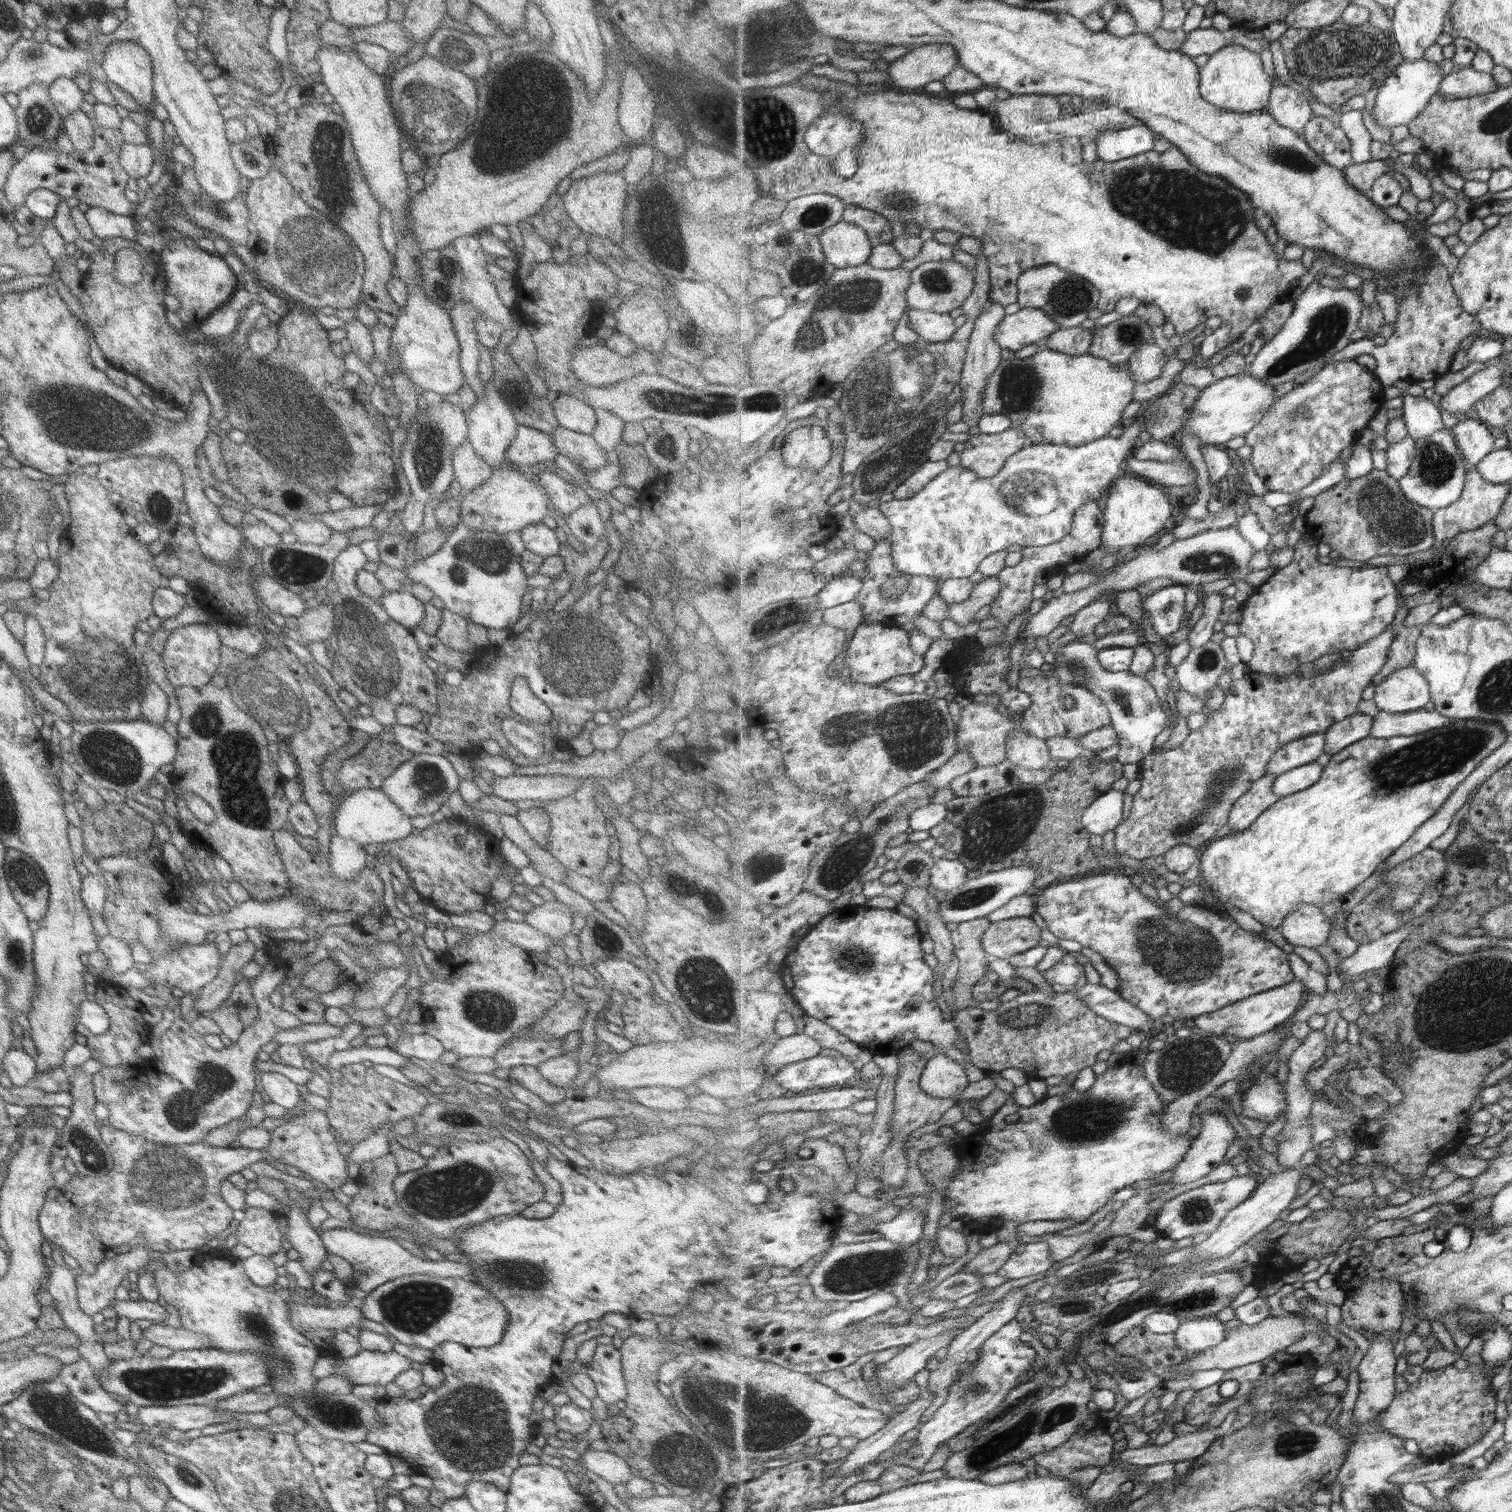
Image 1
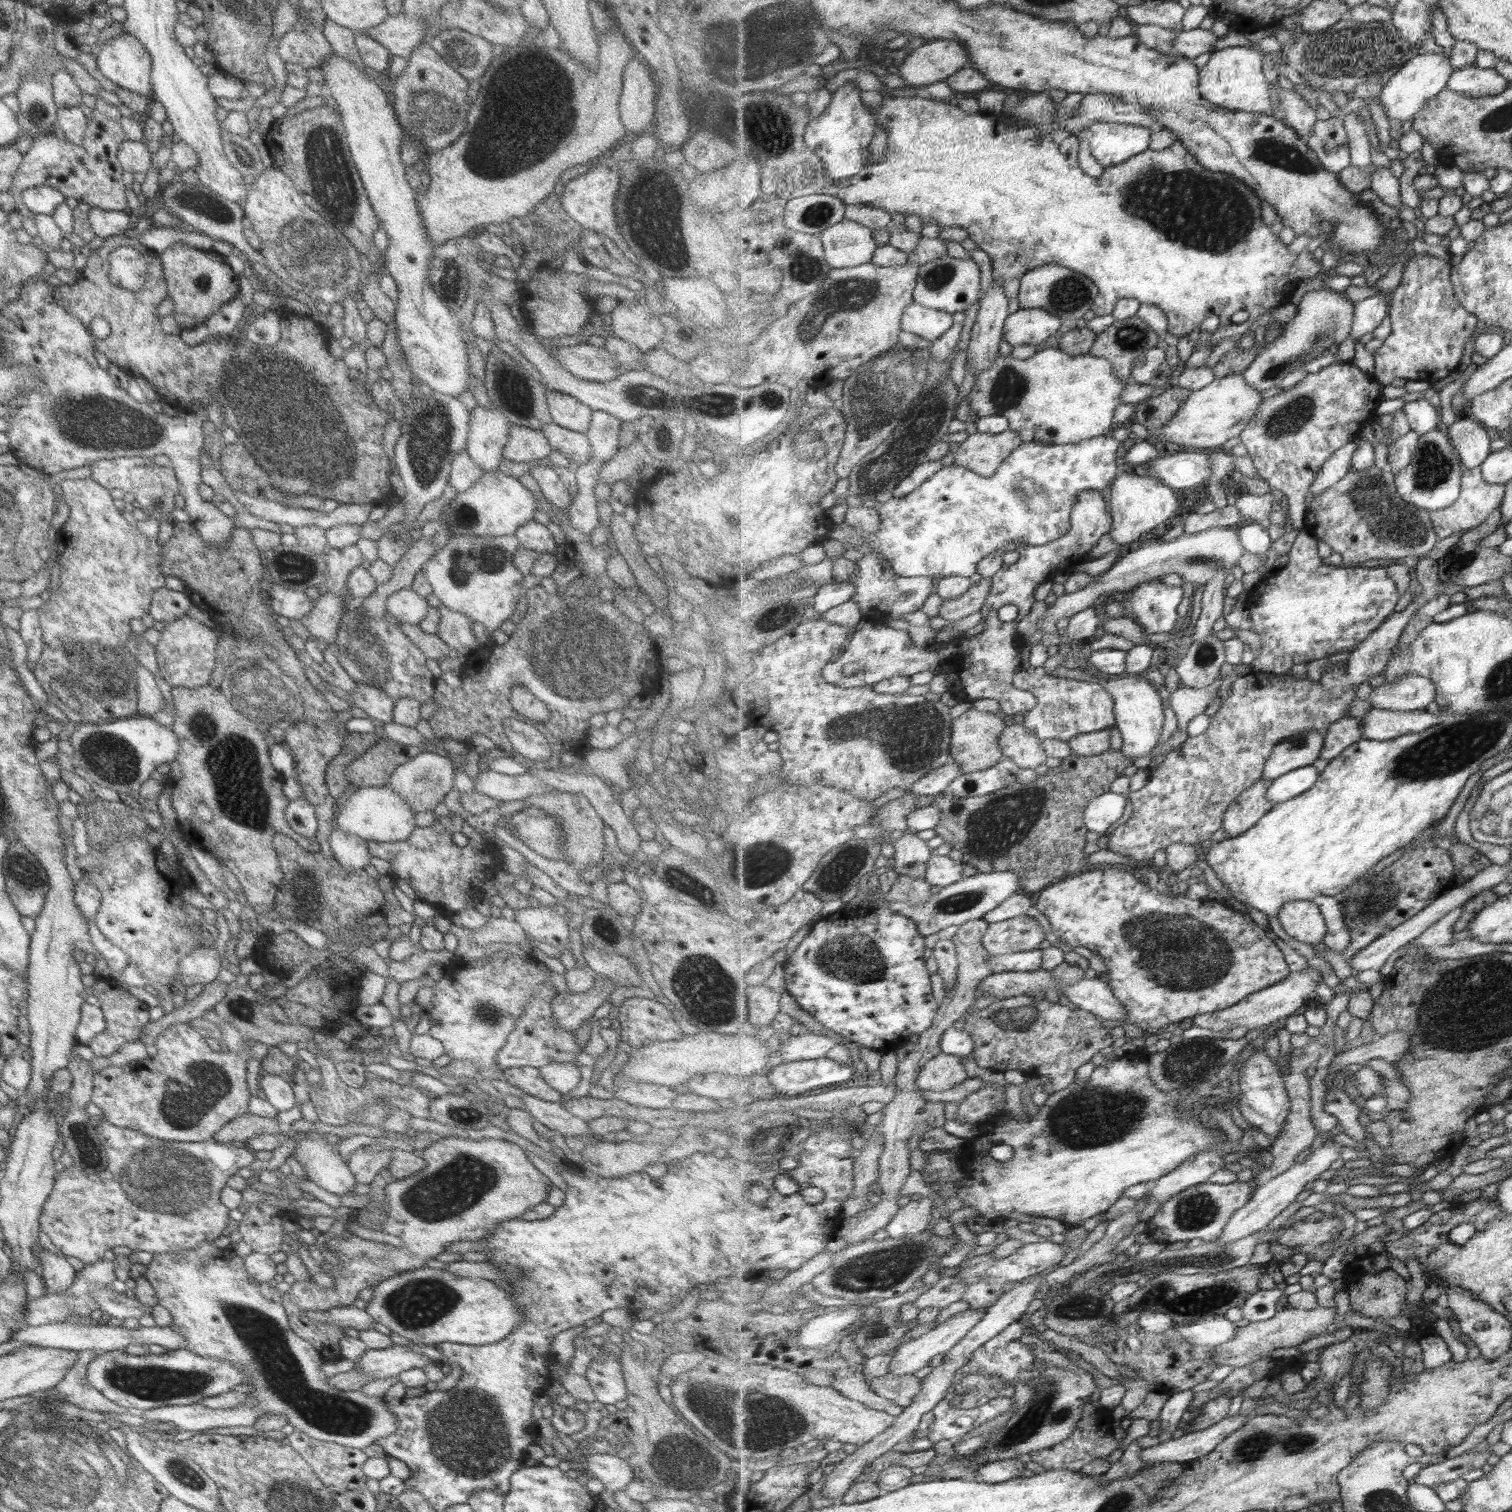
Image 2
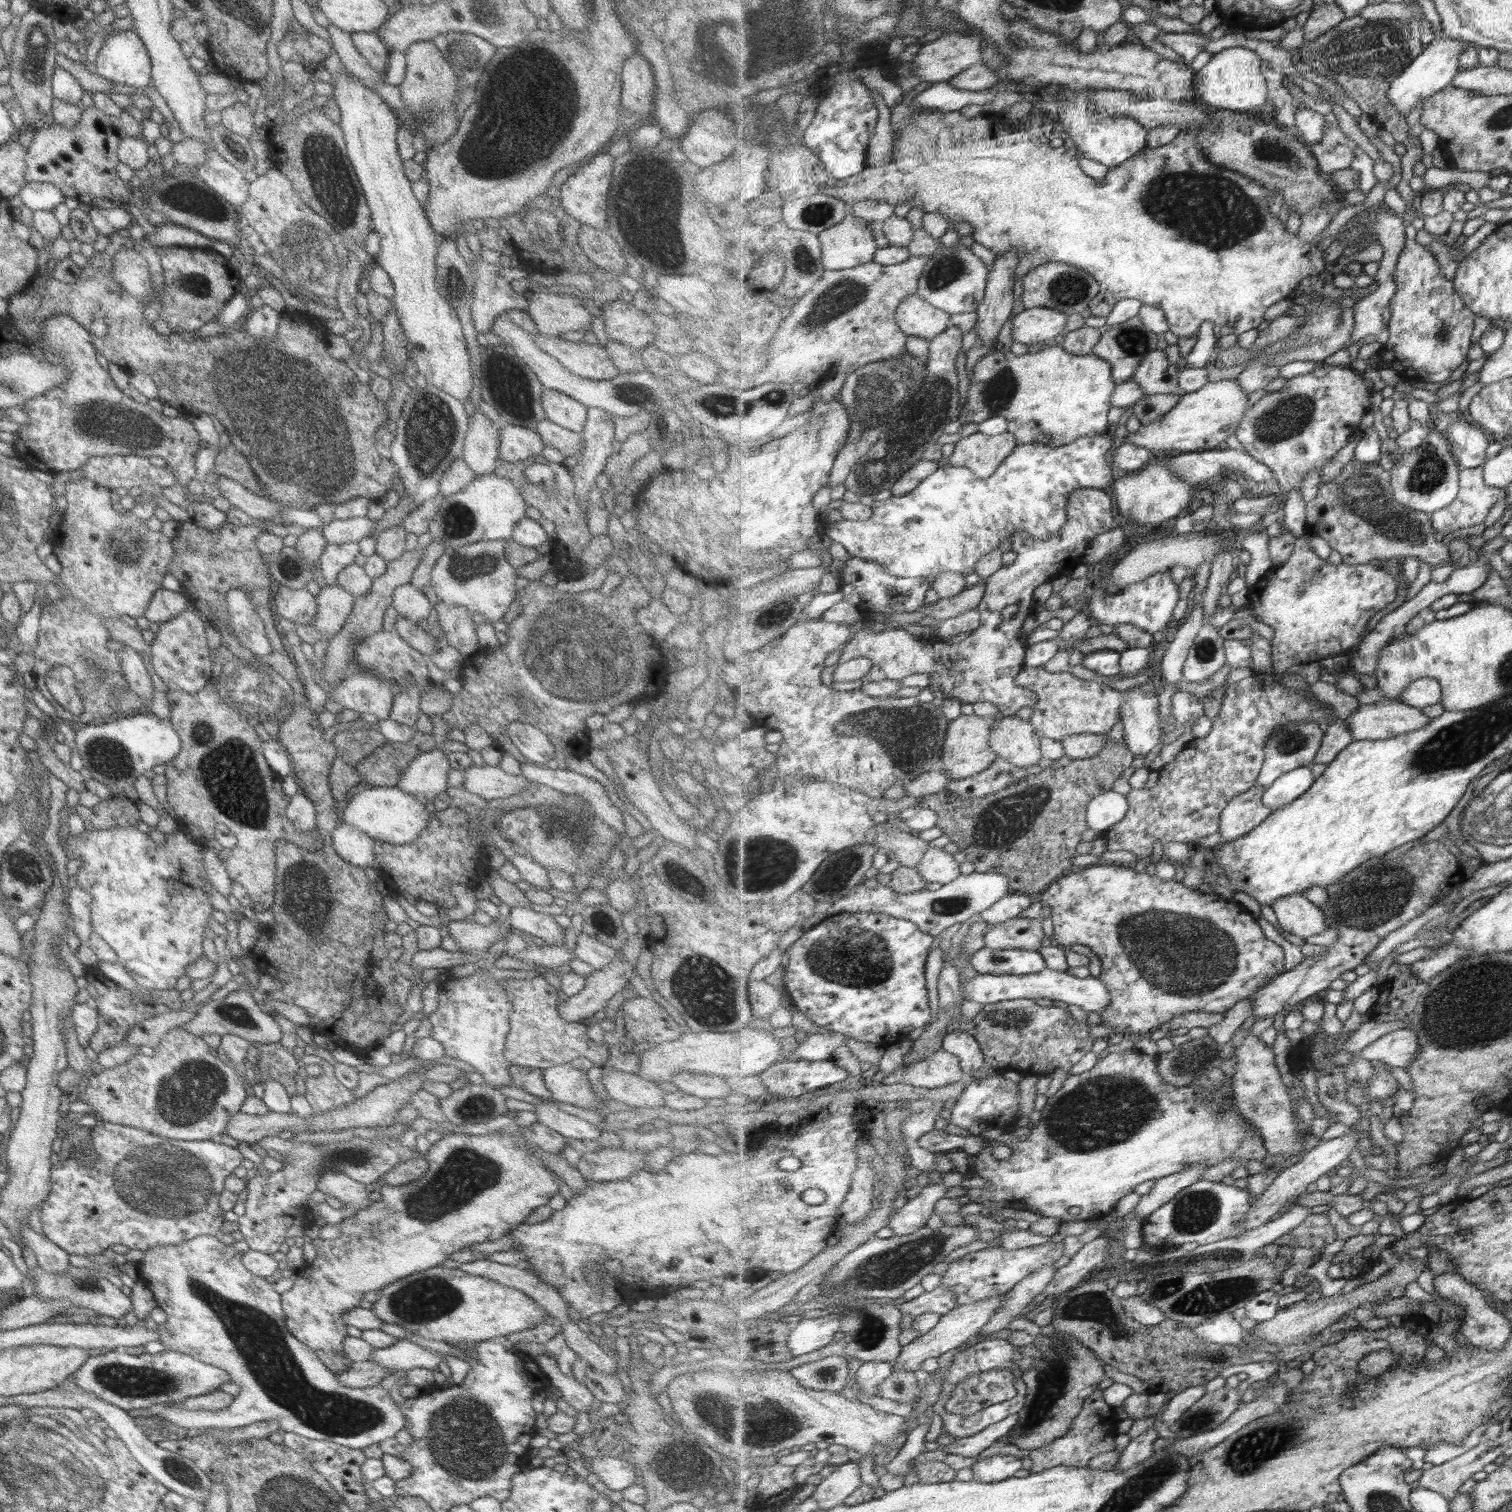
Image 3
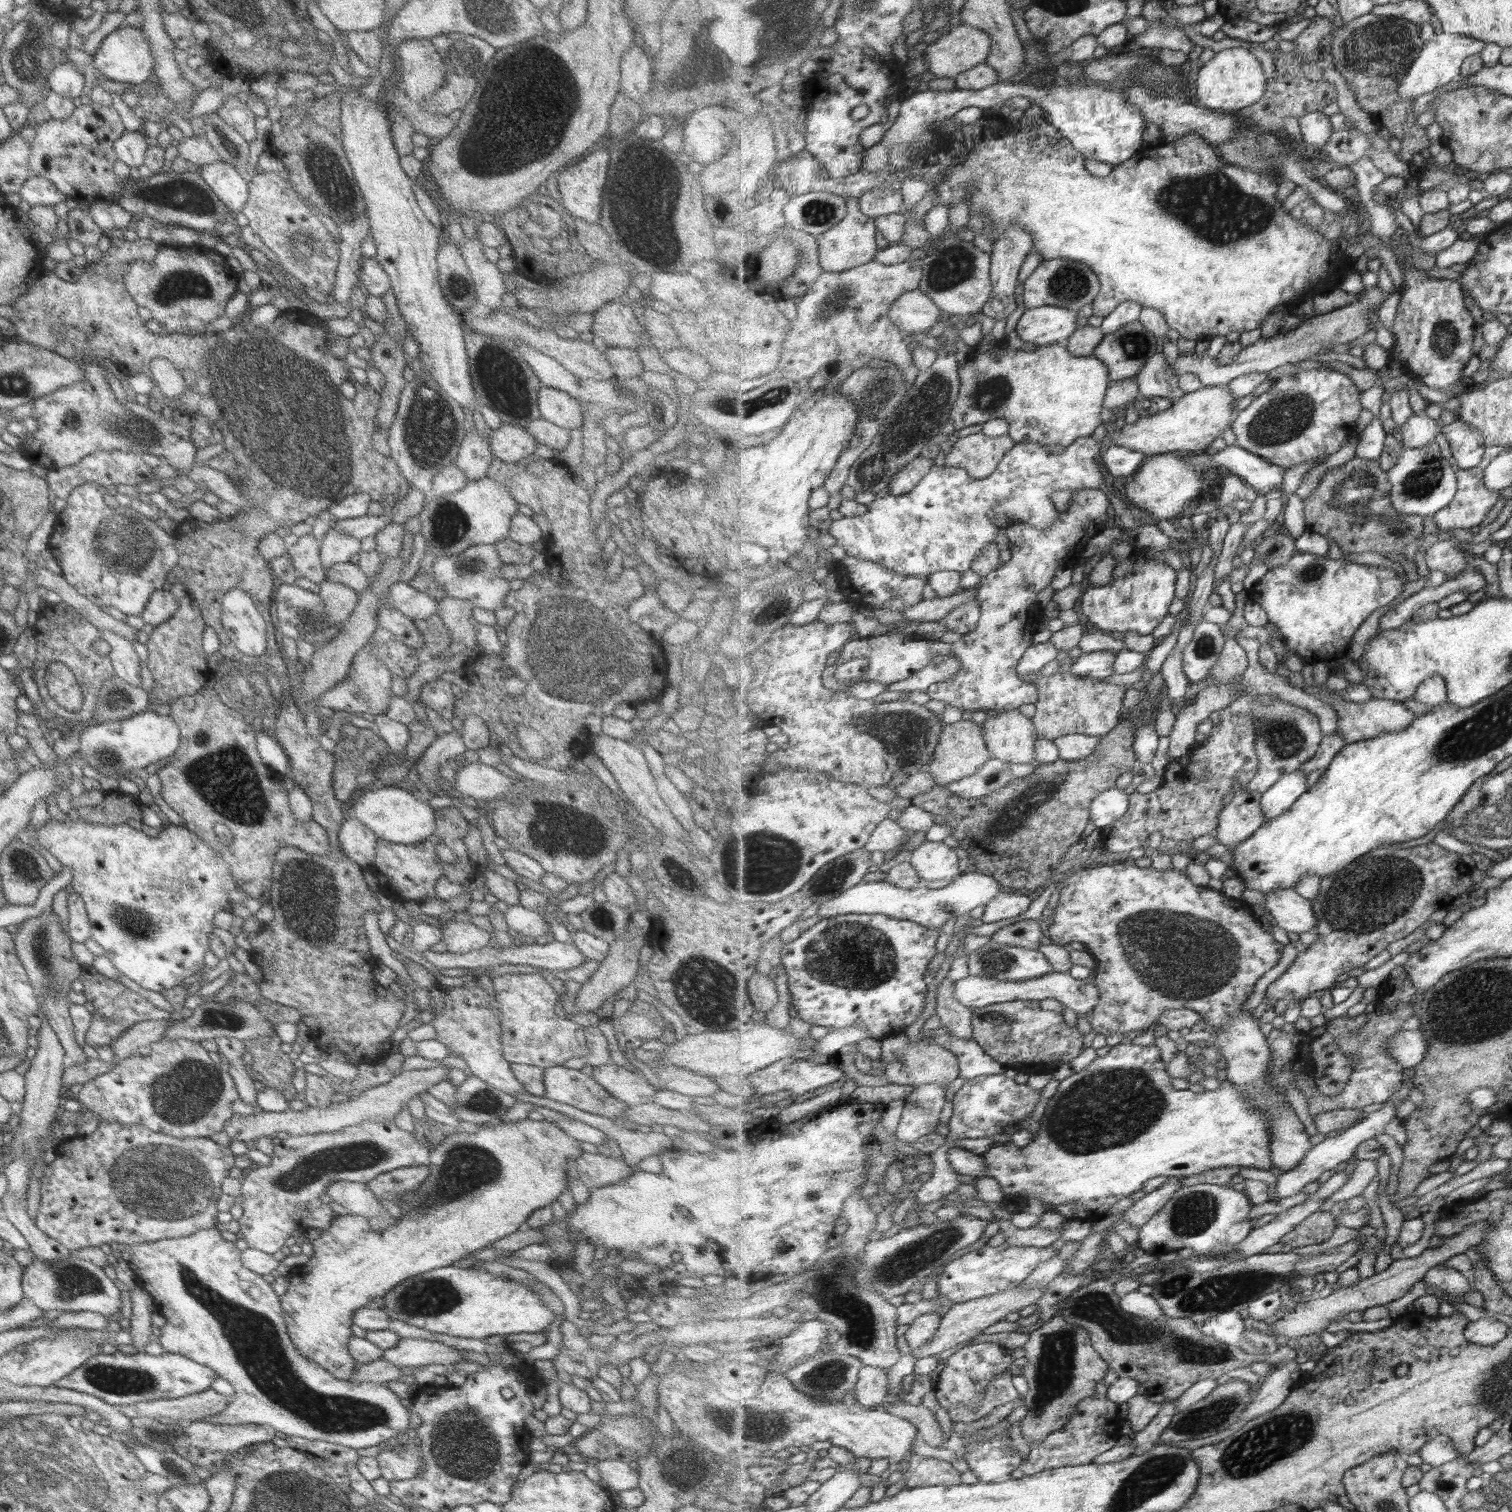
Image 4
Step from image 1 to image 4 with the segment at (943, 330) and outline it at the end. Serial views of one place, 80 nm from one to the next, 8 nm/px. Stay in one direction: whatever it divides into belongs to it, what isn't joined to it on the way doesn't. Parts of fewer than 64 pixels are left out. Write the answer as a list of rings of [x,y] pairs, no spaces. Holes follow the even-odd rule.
[[[920,288],[899,297],[889,311],[890,318],[902,331],[919,337],[933,330],[946,315]]]

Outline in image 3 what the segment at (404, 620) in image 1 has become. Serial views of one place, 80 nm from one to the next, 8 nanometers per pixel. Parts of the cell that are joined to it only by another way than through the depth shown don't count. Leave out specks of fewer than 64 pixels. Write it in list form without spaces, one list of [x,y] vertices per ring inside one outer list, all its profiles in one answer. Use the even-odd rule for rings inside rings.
[[[409,583],[398,586],[393,591],[390,605],[398,616],[412,623],[424,619],[433,608],[425,595]]]

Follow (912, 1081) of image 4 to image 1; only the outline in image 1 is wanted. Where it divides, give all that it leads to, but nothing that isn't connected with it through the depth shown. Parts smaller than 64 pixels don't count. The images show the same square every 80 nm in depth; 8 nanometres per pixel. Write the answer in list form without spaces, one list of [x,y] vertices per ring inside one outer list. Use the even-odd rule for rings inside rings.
[[[940,1052],[929,1061],[929,1067],[922,1074],[920,1085],[927,1094],[946,1101],[963,1092],[970,1082],[967,1070],[964,1071],[961,1063],[958,1064]]]

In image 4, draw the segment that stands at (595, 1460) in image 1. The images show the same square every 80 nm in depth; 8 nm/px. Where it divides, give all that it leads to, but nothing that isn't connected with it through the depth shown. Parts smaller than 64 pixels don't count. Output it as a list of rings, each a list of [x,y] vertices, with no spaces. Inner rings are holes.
[[[603,1459],[592,1461],[606,1489],[613,1493],[635,1488],[638,1482],[638,1471],[633,1464],[624,1459]]]

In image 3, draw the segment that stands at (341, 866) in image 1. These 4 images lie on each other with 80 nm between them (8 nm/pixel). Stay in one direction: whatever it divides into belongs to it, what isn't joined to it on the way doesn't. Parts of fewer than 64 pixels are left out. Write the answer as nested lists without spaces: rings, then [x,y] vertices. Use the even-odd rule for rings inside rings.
[[[338,822],[330,835],[333,851],[341,861],[363,870],[374,862],[374,840],[366,834],[358,832],[356,828],[350,828],[344,822]]]

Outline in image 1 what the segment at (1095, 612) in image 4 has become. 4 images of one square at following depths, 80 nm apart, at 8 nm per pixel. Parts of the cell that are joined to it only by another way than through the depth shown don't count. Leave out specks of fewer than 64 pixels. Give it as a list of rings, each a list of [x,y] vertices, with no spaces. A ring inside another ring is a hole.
[[[1174,584],[1155,590],[1149,597],[1143,598],[1143,612],[1148,611],[1152,628],[1160,637],[1175,634],[1185,622],[1185,594],[1185,585]]]

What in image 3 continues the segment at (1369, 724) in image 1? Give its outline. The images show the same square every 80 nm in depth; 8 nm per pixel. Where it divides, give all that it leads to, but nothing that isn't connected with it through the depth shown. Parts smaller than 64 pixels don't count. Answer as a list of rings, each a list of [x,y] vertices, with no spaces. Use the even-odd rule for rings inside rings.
[[[1336,718],[1324,734],[1320,752],[1317,753],[1317,764],[1331,764],[1342,750],[1354,741],[1354,734],[1345,719]]]

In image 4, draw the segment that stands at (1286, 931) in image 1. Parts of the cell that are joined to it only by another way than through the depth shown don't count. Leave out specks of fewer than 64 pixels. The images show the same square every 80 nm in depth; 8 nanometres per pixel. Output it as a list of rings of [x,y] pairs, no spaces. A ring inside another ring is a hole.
[[[1279,889],[1265,895],[1263,906],[1285,932],[1299,935],[1304,932],[1314,933],[1317,929],[1317,916],[1313,914],[1312,902],[1294,889]]]

